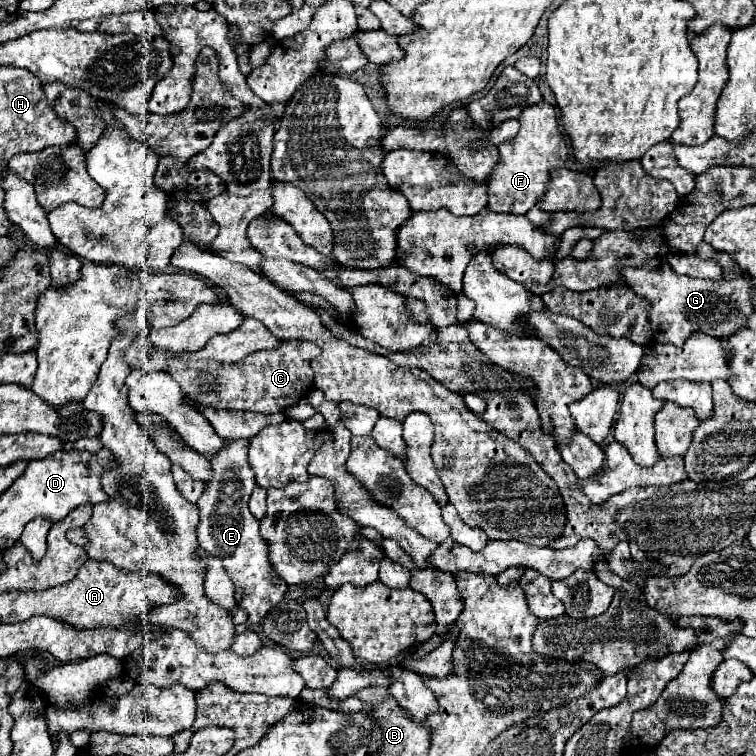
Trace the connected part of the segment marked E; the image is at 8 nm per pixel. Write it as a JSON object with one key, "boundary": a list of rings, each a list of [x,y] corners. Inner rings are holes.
{"boundary":[[[230,440],[222,452],[206,458],[214,476],[206,482],[206,492],[198,500],[200,508],[200,524],[198,524],[198,542],[212,556],[220,558],[230,580],[236,586],[236,602],[240,608],[248,612],[248,620],[258,624],[270,608],[274,608],[284,594],[288,592],[288,584],[280,582],[268,562],[268,546],[264,544],[258,520],[248,510],[248,500],[252,490],[256,488],[254,472],[248,464],[248,440]]]}

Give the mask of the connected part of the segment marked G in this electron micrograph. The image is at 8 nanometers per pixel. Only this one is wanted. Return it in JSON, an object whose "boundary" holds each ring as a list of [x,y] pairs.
{"boundary":[[[660,256],[650,260],[650,264],[644,264],[642,268],[622,268],[622,278],[628,288],[632,288],[634,292],[638,292],[638,296],[644,296],[644,300],[650,302],[650,324],[654,340],[662,344],[682,346],[684,340],[694,332],[728,338],[746,324],[750,314],[754,314],[754,306],[750,302],[750,278],[700,280],[690,276],[678,276]]]}

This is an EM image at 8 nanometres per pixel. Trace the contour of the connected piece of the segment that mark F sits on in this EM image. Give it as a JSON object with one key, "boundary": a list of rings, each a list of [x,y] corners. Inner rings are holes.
{"boundary":[[[546,102],[532,104],[522,110],[520,132],[498,146],[498,162],[488,174],[488,208],[494,212],[512,212],[526,214],[532,206],[538,204],[538,198],[544,194],[546,184],[550,182],[552,168],[560,168],[566,162],[568,148],[564,136],[558,128],[556,110]]]}

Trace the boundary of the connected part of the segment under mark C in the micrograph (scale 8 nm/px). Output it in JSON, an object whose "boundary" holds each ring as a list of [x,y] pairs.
{"boundary":[[[286,340],[274,350],[261,350],[249,354],[238,364],[216,364],[210,360],[198,362],[168,362],[170,376],[180,384],[182,392],[198,400],[204,406],[224,408],[224,410],[240,410],[240,412],[262,412],[276,414],[298,402],[308,394],[314,382],[314,370],[310,368],[310,360],[320,354],[316,344],[304,340]]]}

